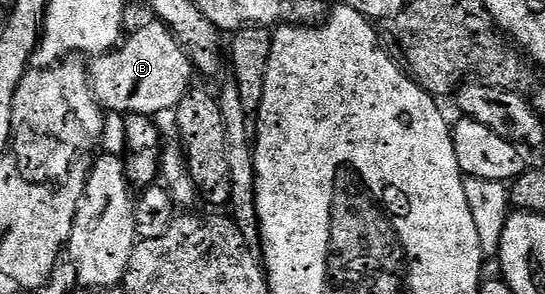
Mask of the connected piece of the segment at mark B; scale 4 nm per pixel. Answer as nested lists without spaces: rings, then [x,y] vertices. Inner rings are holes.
[[[151,19],[129,37],[111,52],[98,54],[92,60],[95,62],[90,62],[90,84],[96,100],[108,114],[137,113],[155,117],[166,109],[174,111],[193,85],[193,66],[187,53],[171,30],[158,19]]]

